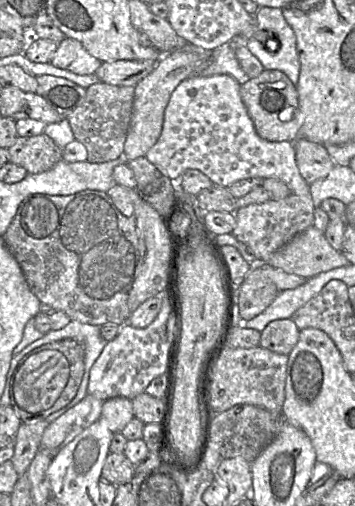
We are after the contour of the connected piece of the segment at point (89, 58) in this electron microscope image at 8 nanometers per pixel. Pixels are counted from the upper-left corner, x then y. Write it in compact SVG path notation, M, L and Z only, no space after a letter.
M68 37L58 43L58 48L49 63L77 75L94 74L102 64L84 48L81 42Z

